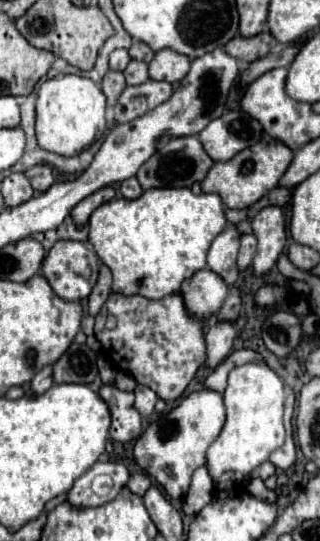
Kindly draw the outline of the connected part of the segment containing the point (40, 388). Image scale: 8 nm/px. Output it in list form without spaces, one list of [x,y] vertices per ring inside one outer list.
[[[45,366],[41,372],[35,374],[35,378],[31,380],[31,388],[35,394],[43,394],[53,386],[53,368]]]

